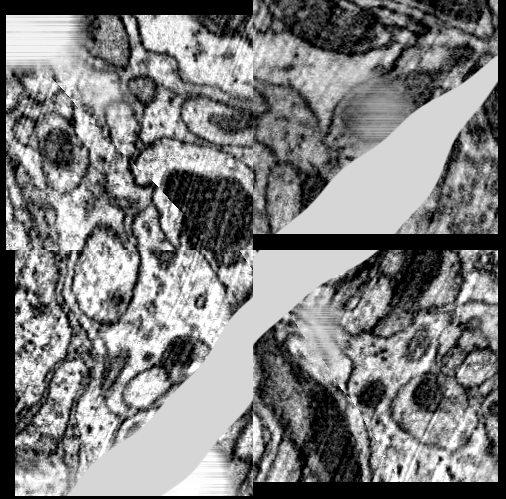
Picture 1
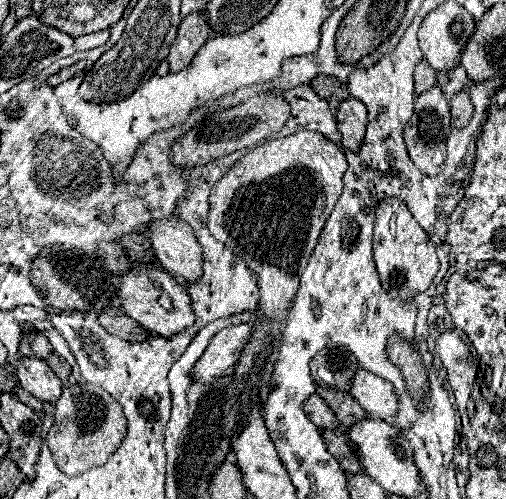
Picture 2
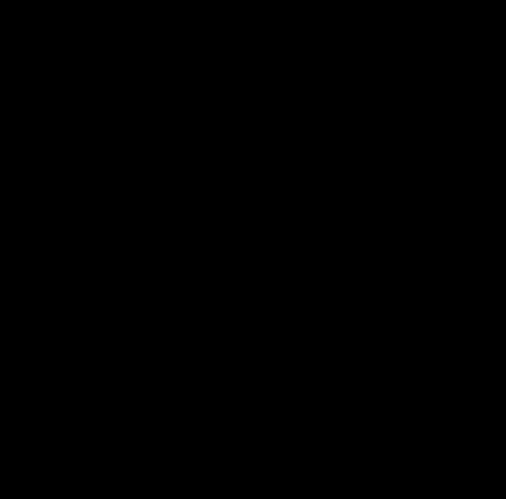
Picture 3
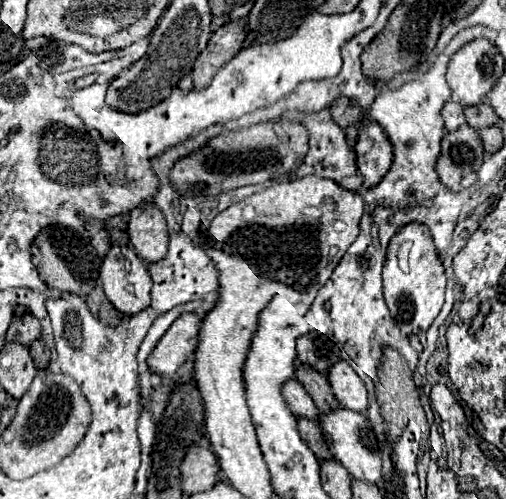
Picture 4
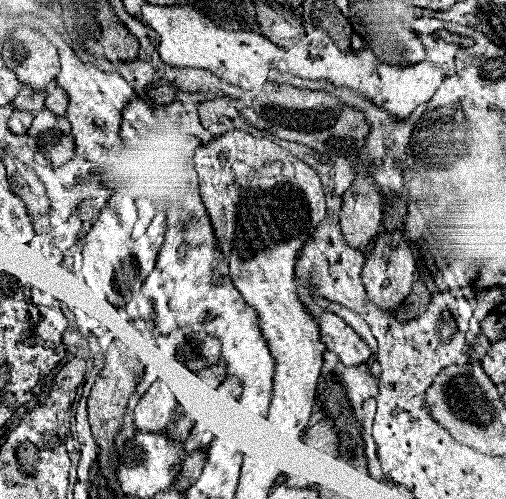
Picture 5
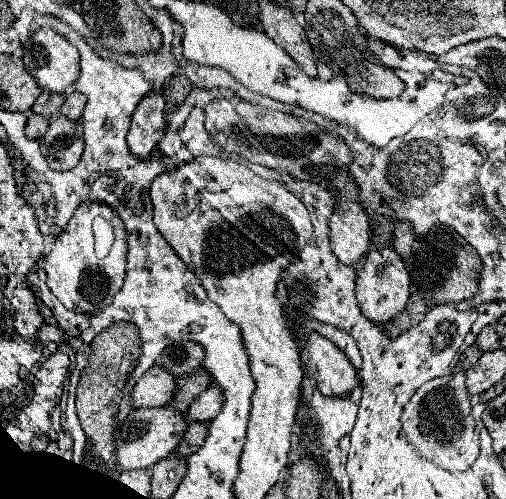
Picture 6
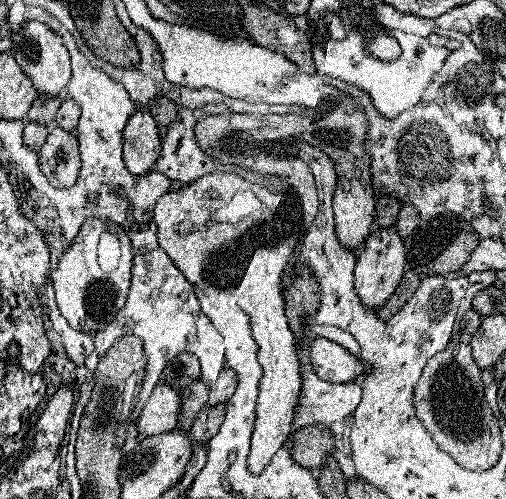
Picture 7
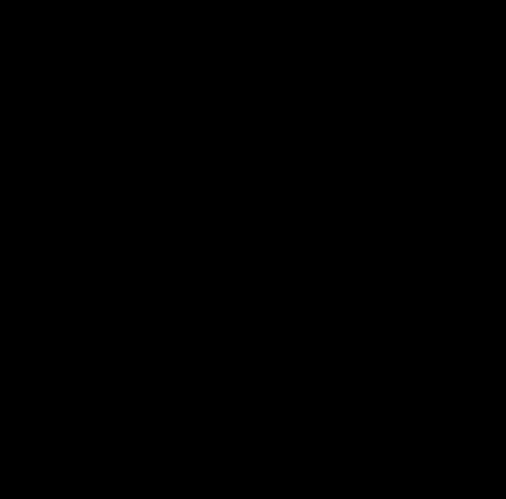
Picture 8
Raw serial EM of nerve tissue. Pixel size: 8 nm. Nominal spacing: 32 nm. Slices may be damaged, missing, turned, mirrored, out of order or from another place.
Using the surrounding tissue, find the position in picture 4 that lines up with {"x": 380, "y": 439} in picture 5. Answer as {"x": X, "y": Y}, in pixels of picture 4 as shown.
{"x": 132, "y": 467}

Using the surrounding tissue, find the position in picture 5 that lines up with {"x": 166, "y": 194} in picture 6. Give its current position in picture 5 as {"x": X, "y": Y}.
{"x": 208, "y": 166}

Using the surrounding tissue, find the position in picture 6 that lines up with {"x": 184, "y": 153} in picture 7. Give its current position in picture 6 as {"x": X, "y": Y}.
{"x": 188, "y": 132}

